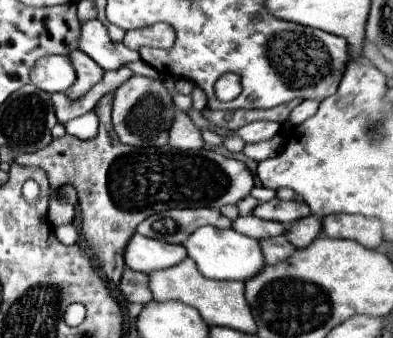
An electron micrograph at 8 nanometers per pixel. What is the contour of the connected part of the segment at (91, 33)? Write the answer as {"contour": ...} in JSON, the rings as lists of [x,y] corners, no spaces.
{"contour":[[[98,18],[86,20],[80,24],[78,48],[86,52],[104,70],[116,70],[128,62],[140,60],[138,52],[126,48],[124,44],[112,44],[104,24]]]}

